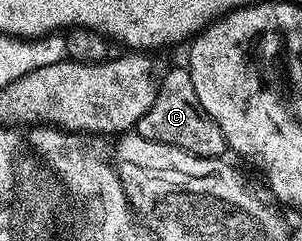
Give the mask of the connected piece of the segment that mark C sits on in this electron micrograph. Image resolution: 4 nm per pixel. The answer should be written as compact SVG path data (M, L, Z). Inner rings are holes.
M185 65L161 75L156 100L152 100L152 108L148 108L148 112L144 112L138 121L136 132L148 140L172 144L201 158L222 158L228 150L224 132L220 132L220 124L216 124L216 120L204 112L204 104L200 104L200 96L196 96L196 87L192 84L192 76Z

